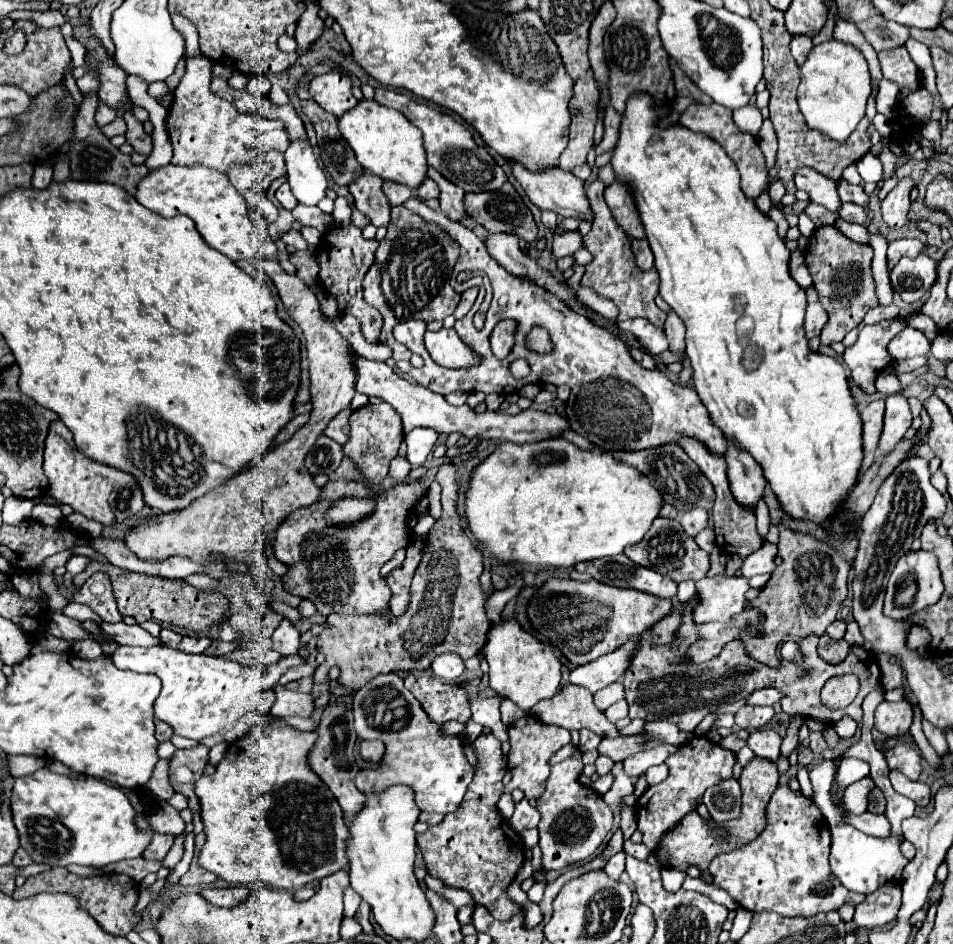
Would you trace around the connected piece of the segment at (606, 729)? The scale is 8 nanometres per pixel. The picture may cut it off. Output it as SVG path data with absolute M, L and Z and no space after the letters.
M567 684L565 690L555 694L553 698L539 700L531 710L531 716L547 724L563 726L567 730L579 730L587 726L601 738L621 736L617 726L611 724L605 714L593 704L593 694L571 684Z

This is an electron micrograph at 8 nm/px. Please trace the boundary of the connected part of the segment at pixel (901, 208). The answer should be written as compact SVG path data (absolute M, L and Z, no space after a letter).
M903 178L883 200L881 204L881 214L883 214L883 222L891 228L891 230L901 230L907 222L907 212L909 212L909 192L913 188L913 180L911 178Z

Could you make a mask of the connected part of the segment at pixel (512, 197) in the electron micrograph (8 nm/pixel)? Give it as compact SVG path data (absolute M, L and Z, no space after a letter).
M507 182L499 192L465 194L463 204L467 214L489 232L515 234L529 244L537 238L537 224L511 182Z

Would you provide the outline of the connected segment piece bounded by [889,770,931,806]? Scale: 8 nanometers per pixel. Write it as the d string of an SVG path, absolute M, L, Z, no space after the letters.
M896 770L890 772L889 778L893 788L895 788L899 794L911 798L917 806L927 806L927 804L929 804L931 792L929 792L929 786L927 786L927 784L923 784L923 782L919 781L911 781Z

